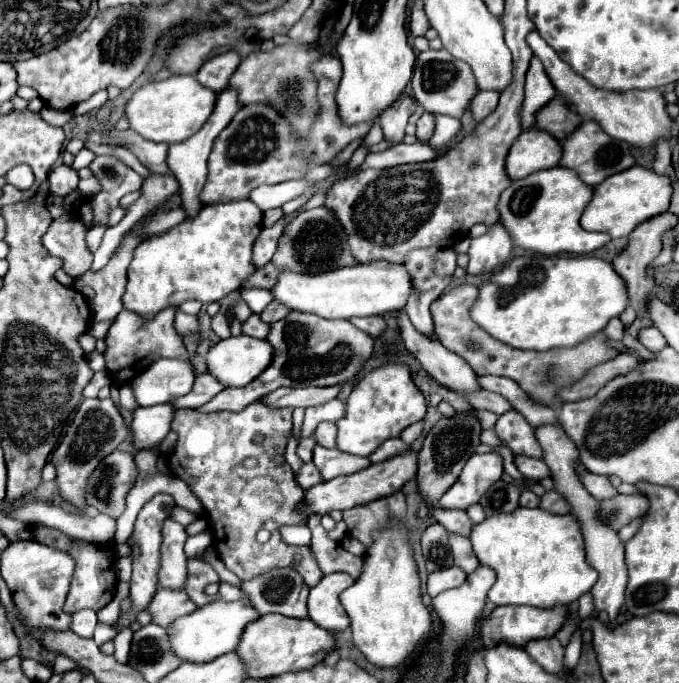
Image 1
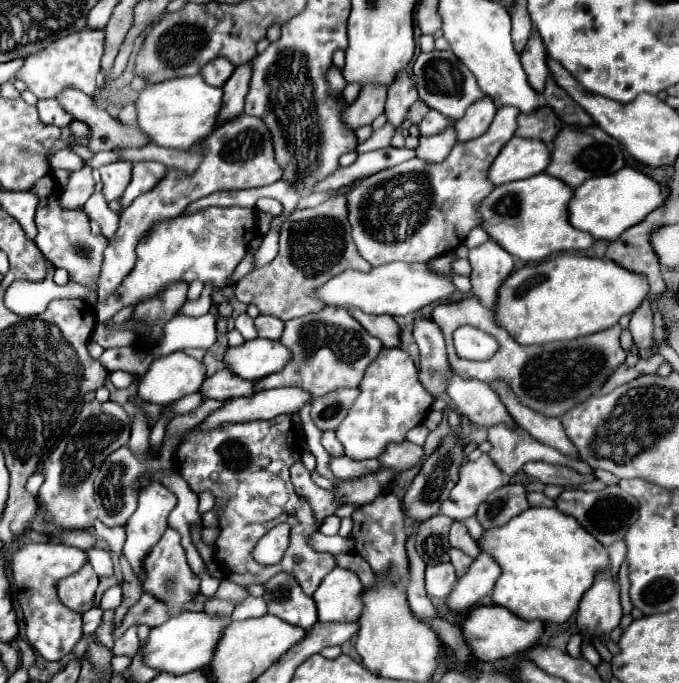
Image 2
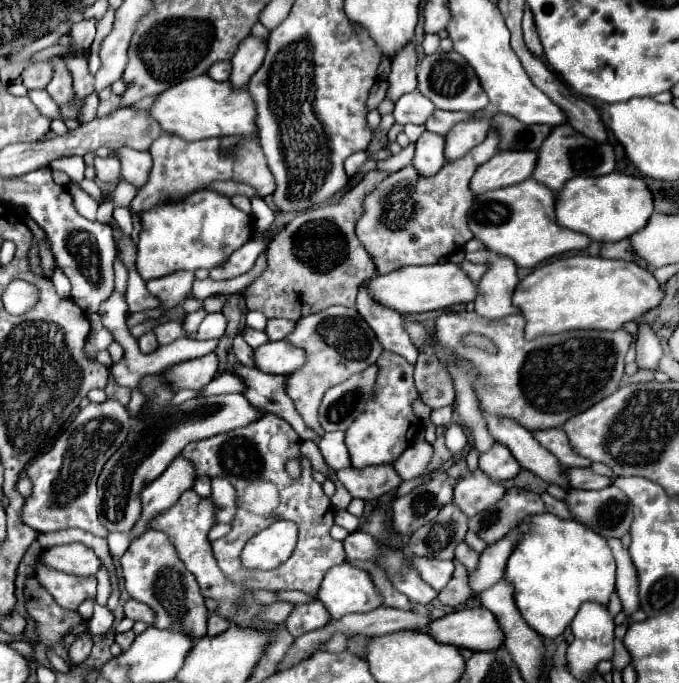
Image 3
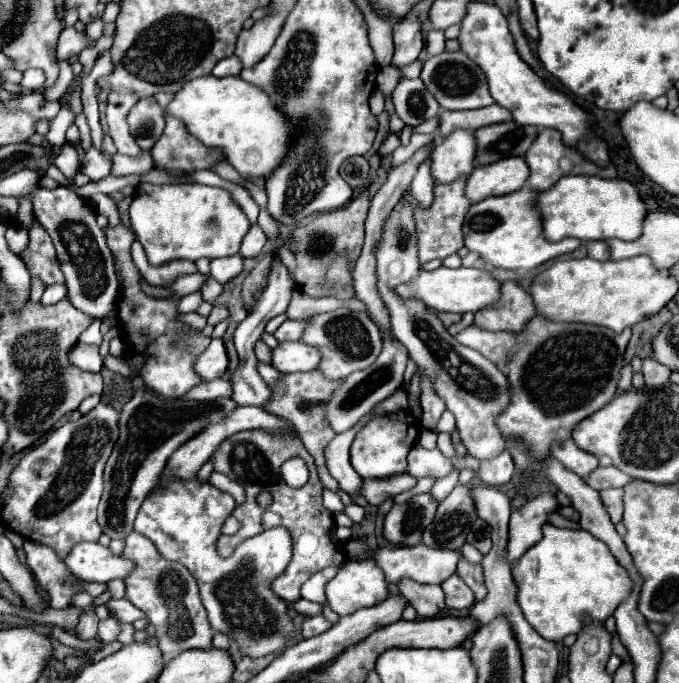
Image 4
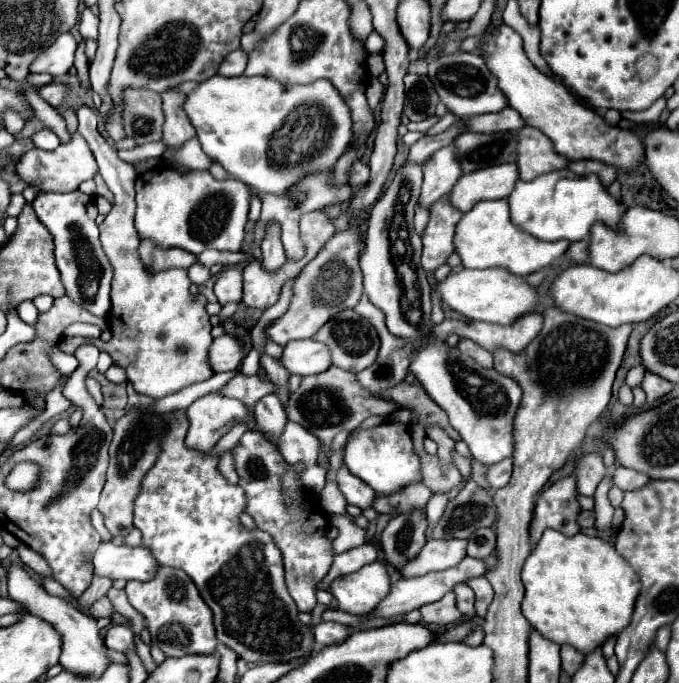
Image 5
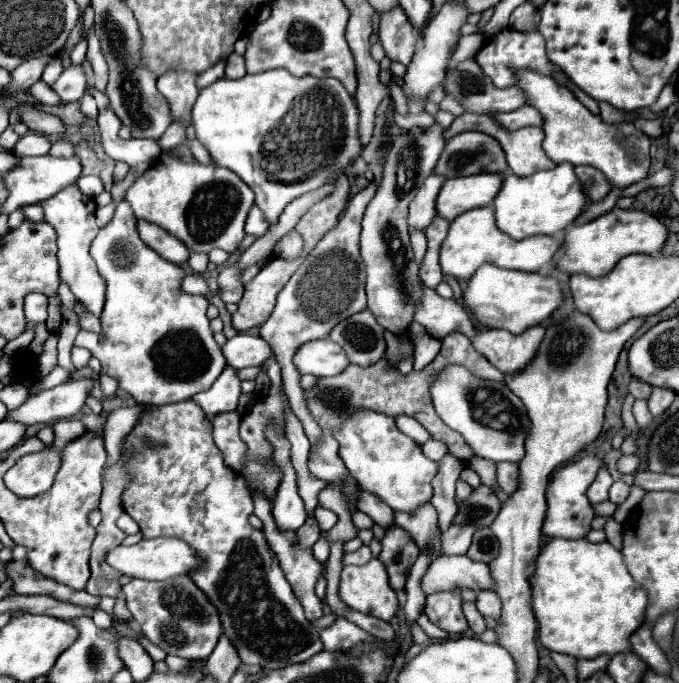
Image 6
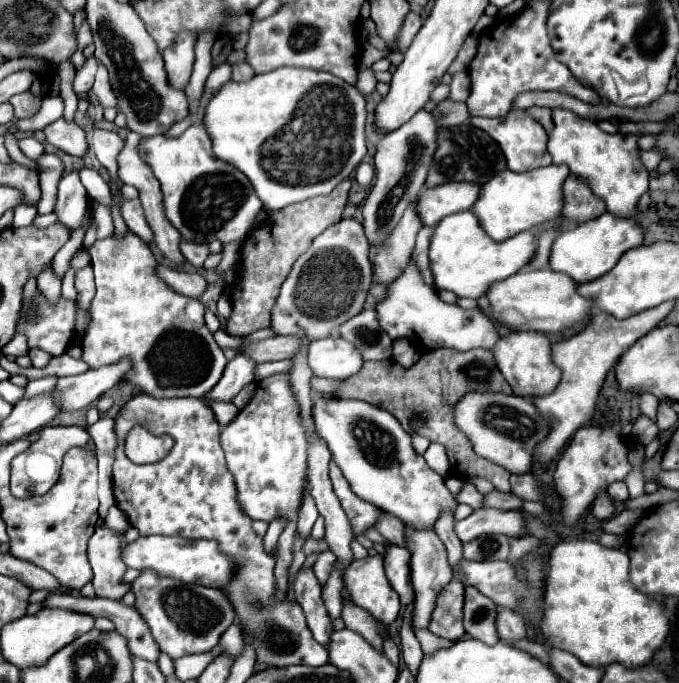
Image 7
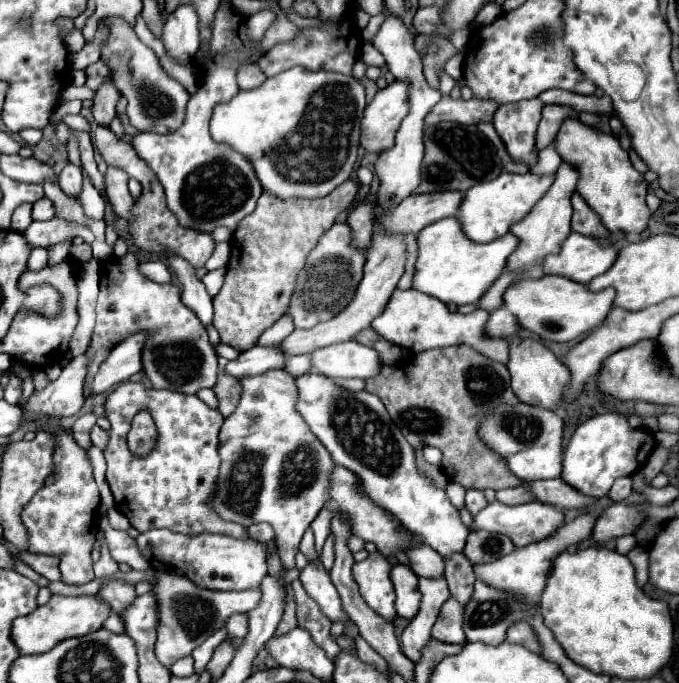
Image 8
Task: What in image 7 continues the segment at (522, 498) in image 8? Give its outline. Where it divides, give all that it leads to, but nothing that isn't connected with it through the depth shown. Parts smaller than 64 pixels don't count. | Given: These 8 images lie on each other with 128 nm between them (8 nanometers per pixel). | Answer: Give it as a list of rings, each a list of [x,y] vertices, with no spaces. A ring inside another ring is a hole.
[[[492,490],[484,496],[484,508],[498,508],[498,510],[518,510],[522,506],[522,500],[512,496],[512,494],[504,494],[498,490]]]

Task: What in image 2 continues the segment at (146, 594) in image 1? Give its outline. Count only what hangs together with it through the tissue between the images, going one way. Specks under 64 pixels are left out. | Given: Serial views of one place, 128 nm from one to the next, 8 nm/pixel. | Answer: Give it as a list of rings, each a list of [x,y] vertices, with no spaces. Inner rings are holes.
[[[152,482],[146,490],[140,492],[138,510],[126,522],[126,544],[124,544],[124,556],[130,562],[130,566],[138,578],[142,578],[142,574],[144,574],[142,560],[150,554],[152,546],[156,546],[156,542],[162,538],[164,530],[168,528],[168,514],[174,510],[174,506],[176,506],[176,496],[160,482]]]

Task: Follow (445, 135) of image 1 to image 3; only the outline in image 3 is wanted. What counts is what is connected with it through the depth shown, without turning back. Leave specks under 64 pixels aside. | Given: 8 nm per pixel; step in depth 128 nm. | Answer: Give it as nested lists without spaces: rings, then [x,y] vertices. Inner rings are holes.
[[[424,132],[418,142],[414,144],[414,168],[422,174],[422,176],[432,176],[436,174],[444,164],[444,142],[446,138],[434,132]]]

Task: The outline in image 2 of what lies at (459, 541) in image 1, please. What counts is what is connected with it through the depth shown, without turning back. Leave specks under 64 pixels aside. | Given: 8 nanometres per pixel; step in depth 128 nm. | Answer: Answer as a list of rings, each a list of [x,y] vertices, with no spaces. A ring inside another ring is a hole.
[[[452,548],[452,550],[450,550],[450,558],[452,558],[452,564],[454,564],[458,576],[464,576],[464,572],[466,572],[466,570],[470,568],[470,564],[474,562],[472,556],[464,554],[464,552],[458,550],[458,548]]]

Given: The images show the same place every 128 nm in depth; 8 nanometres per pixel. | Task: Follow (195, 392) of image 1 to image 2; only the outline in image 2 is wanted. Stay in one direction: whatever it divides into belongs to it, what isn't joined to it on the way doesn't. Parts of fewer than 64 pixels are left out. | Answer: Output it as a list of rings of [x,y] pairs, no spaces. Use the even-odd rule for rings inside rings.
[[[218,370],[212,378],[206,378],[200,386],[200,394],[204,398],[216,398],[216,400],[228,400],[234,396],[250,396],[254,388],[252,380],[240,380],[238,376],[232,376],[228,370]]]

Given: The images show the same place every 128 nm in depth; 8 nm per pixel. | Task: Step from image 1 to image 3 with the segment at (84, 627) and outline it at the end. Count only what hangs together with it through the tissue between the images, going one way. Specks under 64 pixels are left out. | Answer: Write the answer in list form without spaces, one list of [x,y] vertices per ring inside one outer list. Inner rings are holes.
[[[96,604],[94,614],[92,614],[92,618],[88,620],[88,630],[90,630],[92,634],[106,634],[106,632],[110,630],[112,622],[114,622],[112,612],[110,612],[108,608]]]

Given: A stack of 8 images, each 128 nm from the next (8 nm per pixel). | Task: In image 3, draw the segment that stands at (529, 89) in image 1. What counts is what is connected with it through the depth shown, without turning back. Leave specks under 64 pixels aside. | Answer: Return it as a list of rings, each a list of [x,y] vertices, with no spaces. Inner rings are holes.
[[[526,8],[526,12],[524,12],[522,28],[524,28],[524,42],[526,42],[526,48],[528,48],[534,56],[542,56],[544,50],[542,50],[542,44],[540,44],[540,38],[538,38],[534,20],[532,20],[532,12],[530,12],[528,8]]]

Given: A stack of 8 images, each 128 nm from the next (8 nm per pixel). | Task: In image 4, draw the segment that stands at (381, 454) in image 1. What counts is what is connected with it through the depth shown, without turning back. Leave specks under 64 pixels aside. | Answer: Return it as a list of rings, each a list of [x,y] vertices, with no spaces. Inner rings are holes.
[[[418,444],[412,446],[410,454],[408,454],[408,474],[414,478],[424,478],[424,476],[432,476],[432,478],[442,478],[446,474],[450,474],[452,470],[452,462],[438,450],[426,450]]]

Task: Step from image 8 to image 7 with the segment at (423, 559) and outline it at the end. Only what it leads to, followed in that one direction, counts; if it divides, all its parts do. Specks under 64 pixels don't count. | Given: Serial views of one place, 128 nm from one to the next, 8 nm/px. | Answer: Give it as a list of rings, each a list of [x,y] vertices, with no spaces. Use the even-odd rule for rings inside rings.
[[[382,512],[380,514],[380,520],[376,522],[376,530],[392,544],[398,544],[398,546],[406,546],[404,544],[404,522],[402,520],[396,520],[396,516],[388,514],[388,512]]]

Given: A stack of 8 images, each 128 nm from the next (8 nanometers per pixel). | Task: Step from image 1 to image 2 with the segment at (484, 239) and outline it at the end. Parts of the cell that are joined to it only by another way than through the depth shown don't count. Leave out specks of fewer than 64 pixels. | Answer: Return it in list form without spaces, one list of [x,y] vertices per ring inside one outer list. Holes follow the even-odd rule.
[[[492,238],[472,248],[468,260],[472,266],[472,274],[470,274],[472,290],[484,306],[492,308],[492,302],[496,302],[496,288],[500,288],[504,278],[512,272],[514,260]]]

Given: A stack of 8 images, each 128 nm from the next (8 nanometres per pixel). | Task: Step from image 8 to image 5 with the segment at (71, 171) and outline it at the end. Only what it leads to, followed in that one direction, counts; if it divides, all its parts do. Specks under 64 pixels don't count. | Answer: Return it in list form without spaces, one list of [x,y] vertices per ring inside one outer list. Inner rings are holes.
[[[80,190],[64,194],[40,192],[34,200],[34,212],[54,238],[56,266],[62,274],[66,296],[70,296],[78,306],[82,306],[94,316],[108,316],[112,266],[98,240],[98,226],[96,226],[98,210],[94,204],[94,196],[82,194]]]

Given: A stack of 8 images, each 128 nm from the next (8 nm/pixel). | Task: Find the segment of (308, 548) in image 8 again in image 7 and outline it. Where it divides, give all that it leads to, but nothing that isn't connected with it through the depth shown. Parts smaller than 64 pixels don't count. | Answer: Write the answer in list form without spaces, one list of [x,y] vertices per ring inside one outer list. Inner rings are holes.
[[[306,490],[306,492],[302,494],[302,504],[300,504],[300,510],[298,510],[298,532],[300,532],[302,536],[310,536],[310,530],[312,530],[316,518],[318,518],[316,504],[314,504],[310,492]]]

